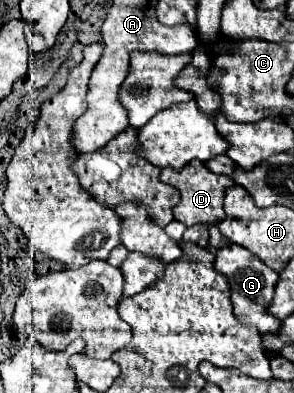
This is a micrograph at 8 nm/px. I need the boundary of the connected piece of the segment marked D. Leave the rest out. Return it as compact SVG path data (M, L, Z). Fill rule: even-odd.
M195 159L195 161L187 163L187 167L183 167L183 169L165 167L161 171L161 181L169 183L181 191L181 201L173 209L173 215L183 225L187 225L187 227L199 225L199 223L209 225L209 223L217 223L219 219L223 219L223 195L225 195L225 189L233 185L233 181L227 175L211 173L211 171L207 171L207 165L203 161Z

